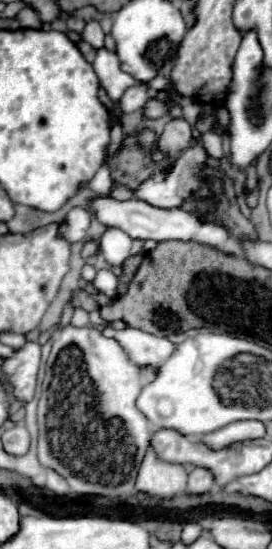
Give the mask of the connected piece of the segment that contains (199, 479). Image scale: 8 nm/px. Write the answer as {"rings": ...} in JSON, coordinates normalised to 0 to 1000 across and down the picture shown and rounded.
{"rings":[[[717,851],[695,862],[695,876],[688,876],[680,898],[695,898],[695,902],[746,902],[746,898],[768,898],[783,887],[790,887],[790,876],[776,869],[776,858]]]}

